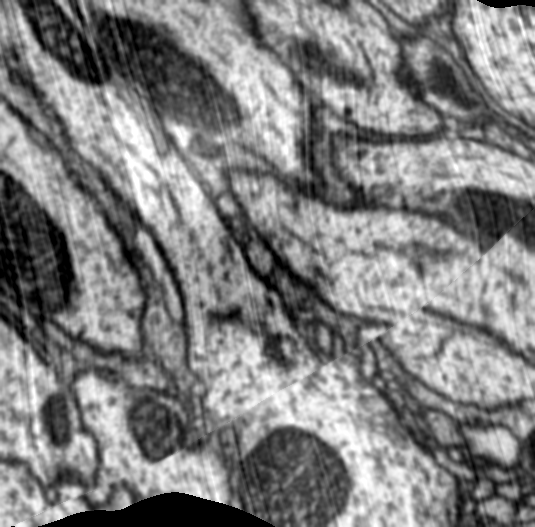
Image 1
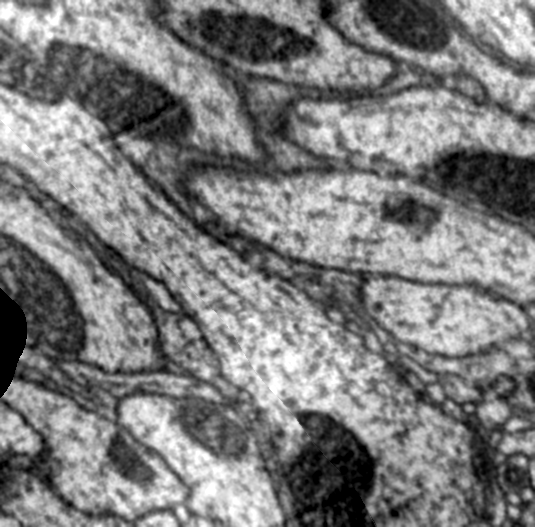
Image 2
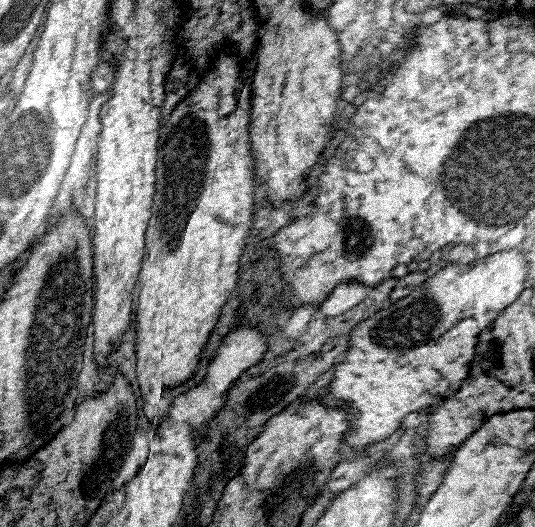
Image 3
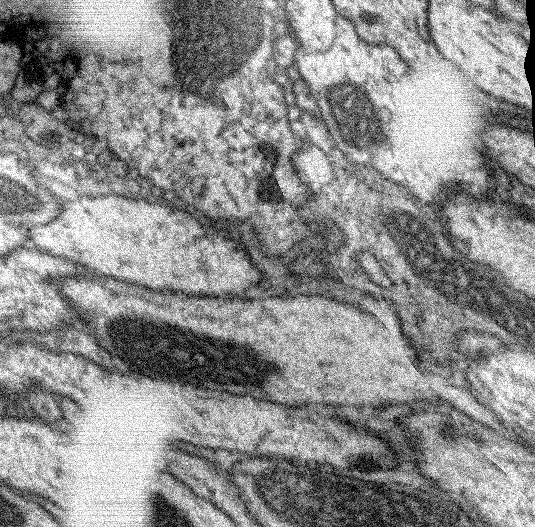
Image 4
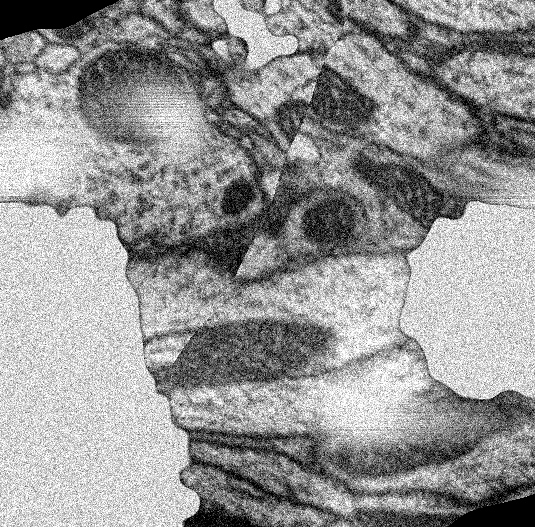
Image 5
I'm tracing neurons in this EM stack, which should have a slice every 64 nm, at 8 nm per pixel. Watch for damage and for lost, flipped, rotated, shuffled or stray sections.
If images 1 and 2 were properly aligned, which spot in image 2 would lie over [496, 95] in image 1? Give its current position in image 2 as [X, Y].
[459, 18]

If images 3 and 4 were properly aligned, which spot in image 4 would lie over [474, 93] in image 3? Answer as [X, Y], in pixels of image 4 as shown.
[145, 80]

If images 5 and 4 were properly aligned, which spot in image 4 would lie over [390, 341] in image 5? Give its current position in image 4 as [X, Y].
[353, 404]

